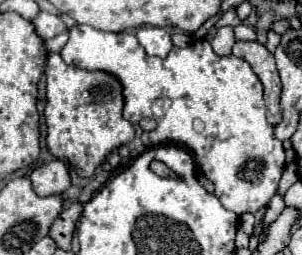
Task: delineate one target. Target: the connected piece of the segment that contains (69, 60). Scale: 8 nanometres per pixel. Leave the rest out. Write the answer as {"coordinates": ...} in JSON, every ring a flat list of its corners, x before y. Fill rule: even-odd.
{"coordinates":[[73,25,69,29,69,41,59,53,67,65,81,69,101,69,115,75,123,83,125,109,123,117,131,123,151,117,157,121,157,129,143,133,141,139,147,147,177,145,185,147,207,179,215,185,215,197,223,203,225,209,241,213,257,213,269,203,275,195,281,173,285,169,285,151,279,139,273,135,273,127,265,119,263,103,263,85,253,73,251,65,245,59,235,55,219,57,207,39,193,41,189,47,173,47,165,57,149,57,145,49,137,43,137,37,131,33,105,33,91,25]]}

